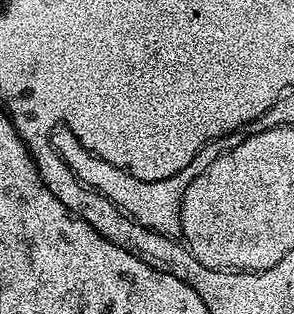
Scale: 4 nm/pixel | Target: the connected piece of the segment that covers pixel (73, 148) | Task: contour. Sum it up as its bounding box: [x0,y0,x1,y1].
[51,120,265,238]

